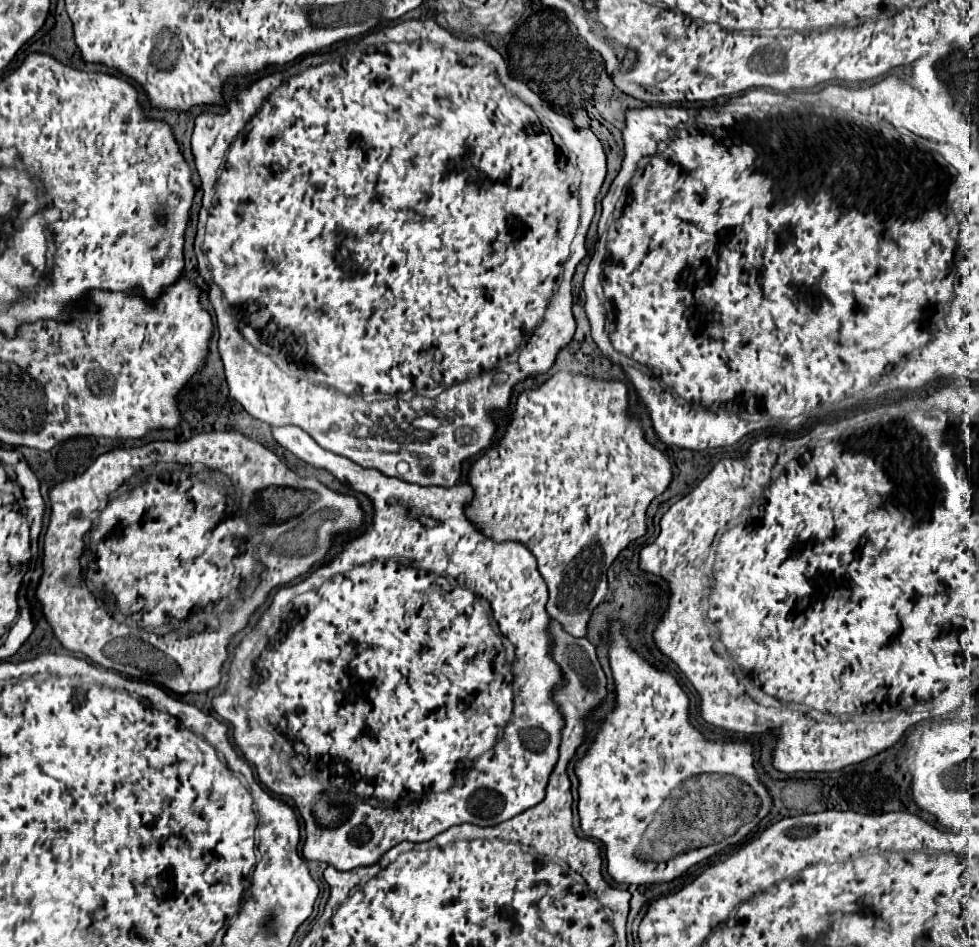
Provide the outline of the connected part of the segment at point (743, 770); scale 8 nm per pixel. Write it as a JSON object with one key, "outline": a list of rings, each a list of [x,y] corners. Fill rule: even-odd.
{"outline":[[[612,623],[610,637],[610,665],[616,681],[616,709],[606,715],[602,729],[588,753],[576,763],[576,775],[580,779],[578,815],[584,835],[604,843],[608,851],[608,873],[618,883],[662,883],[680,877],[688,867],[714,855],[716,851],[738,843],[760,821],[758,817],[740,827],[732,837],[688,853],[674,855],[668,861],[638,861],[634,851],[642,839],[642,831],[654,819],[654,813],[670,795],[670,791],[688,777],[702,773],[734,775],[760,797],[760,815],[764,817],[772,805],[768,789],[758,781],[754,769],[754,745],[751,742],[720,743],[704,739],[688,723],[689,698],[672,675],[654,669],[634,651],[630,651],[628,639],[622,635],[622,623]]]}

